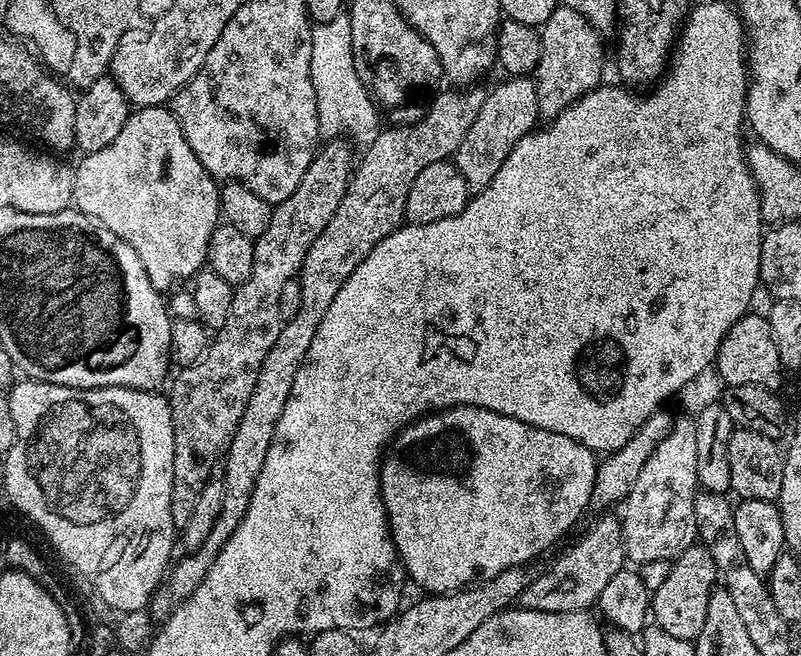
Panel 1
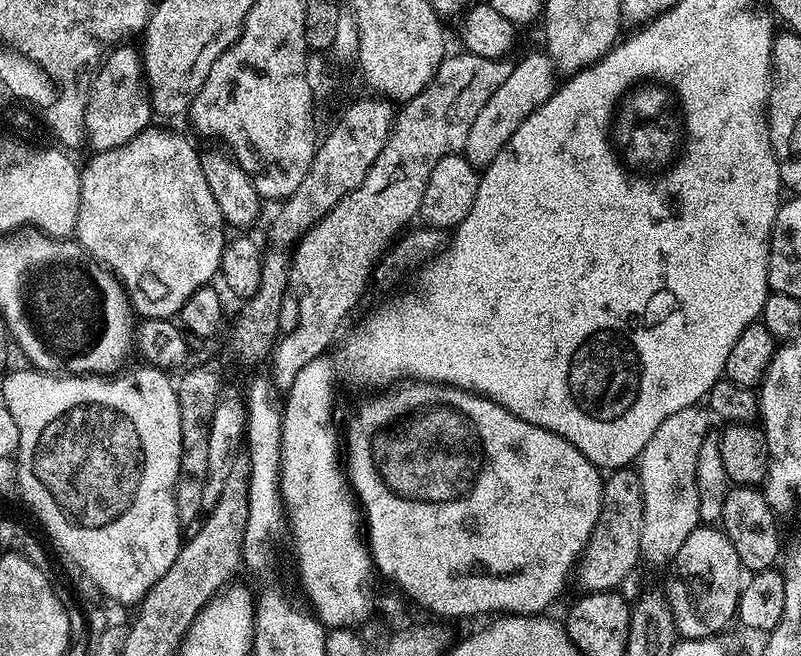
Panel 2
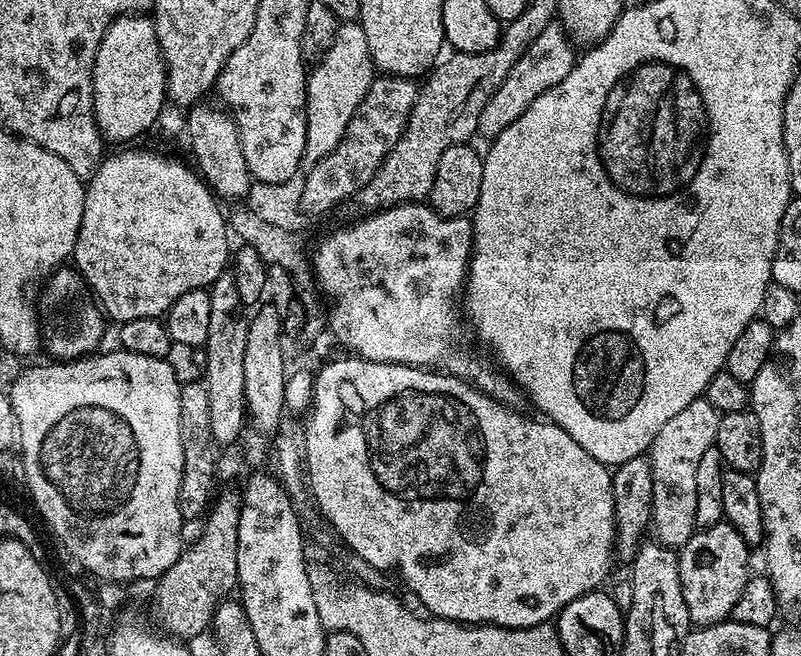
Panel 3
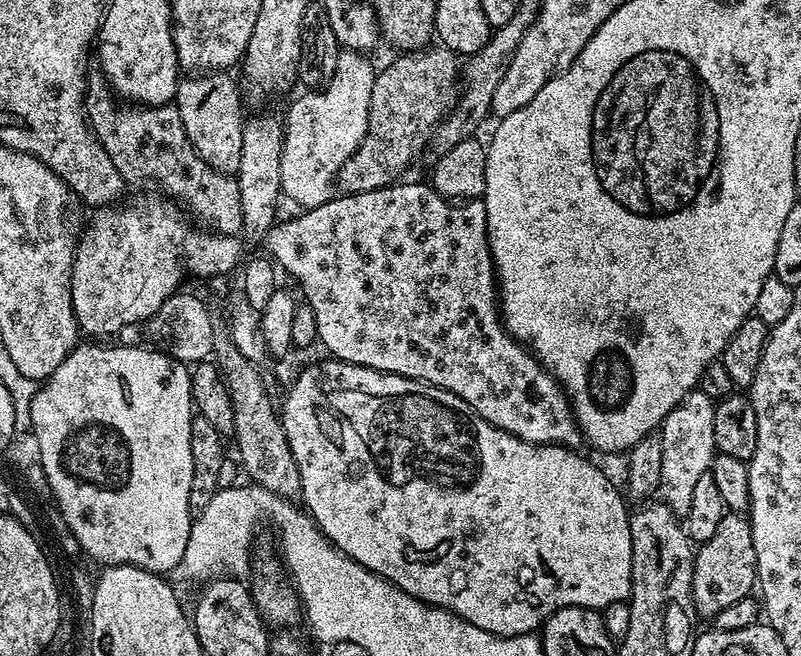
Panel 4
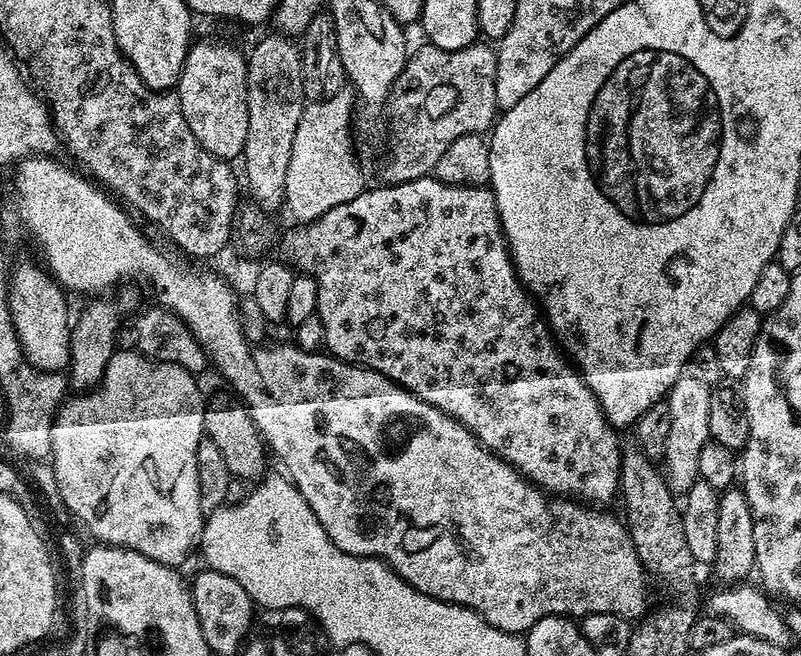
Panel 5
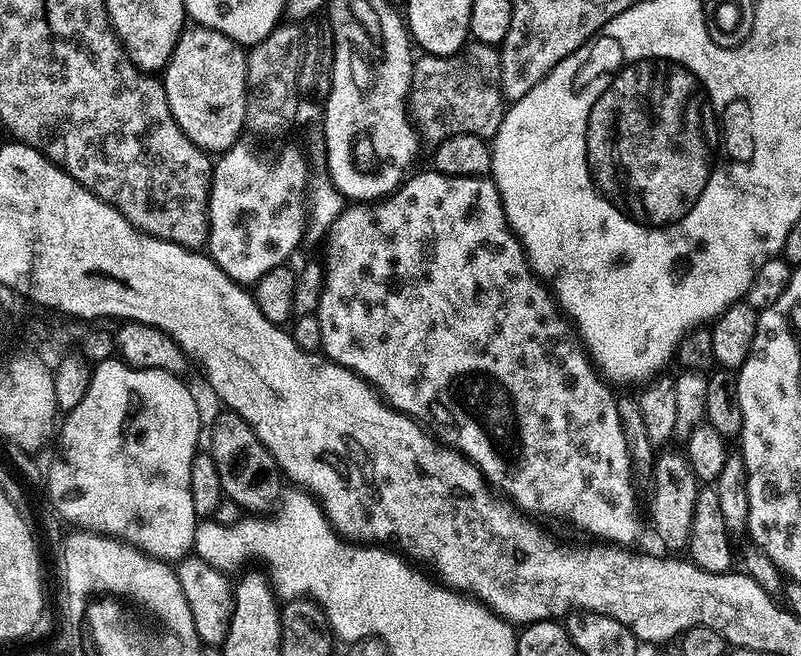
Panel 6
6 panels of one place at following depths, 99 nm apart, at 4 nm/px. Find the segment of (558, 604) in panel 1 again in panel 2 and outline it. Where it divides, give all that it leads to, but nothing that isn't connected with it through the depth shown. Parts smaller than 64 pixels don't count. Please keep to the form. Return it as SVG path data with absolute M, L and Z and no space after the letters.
M635 467L617 468L603 477L602 510L598 522L580 553L574 568L574 580L580 583L580 592L610 592L619 589L626 574L637 571L641 563L640 535L642 534L642 486L640 473Z

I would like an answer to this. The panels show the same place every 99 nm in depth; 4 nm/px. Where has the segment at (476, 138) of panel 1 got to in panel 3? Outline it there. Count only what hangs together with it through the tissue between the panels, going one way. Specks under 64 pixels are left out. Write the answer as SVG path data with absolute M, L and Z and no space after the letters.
M554 22L546 26L546 30L542 30L542 34L538 34L538 39L530 45L530 50L526 50L526 54L522 54L522 58L514 62L510 74L506 74L502 86L494 90L490 102L486 102L482 115L478 117L477 133L481 137L484 135L488 136L487 138L494 138L502 134L502 130L506 130L510 122L522 118L522 114L526 114L526 106L530 106L530 102L534 102L538 94L546 94L550 86L562 82L562 78L570 74L578 59L577 53L572 53L572 48L574 49L573 41L568 39L567 32L559 23Z

